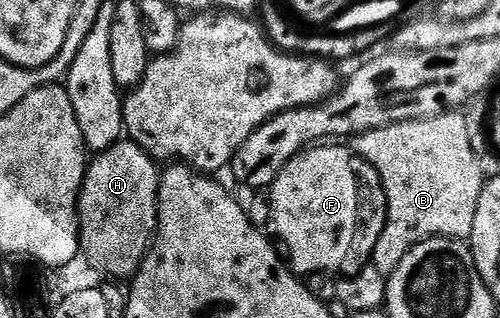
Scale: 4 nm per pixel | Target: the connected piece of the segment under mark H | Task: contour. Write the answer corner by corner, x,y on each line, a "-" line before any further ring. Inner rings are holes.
129,139
103,148
98,158
91,160
86,167
86,178
78,196
78,239
80,253
87,257
110,279
133,278
142,261
150,251
150,246
158,232
158,182
160,169
155,158

